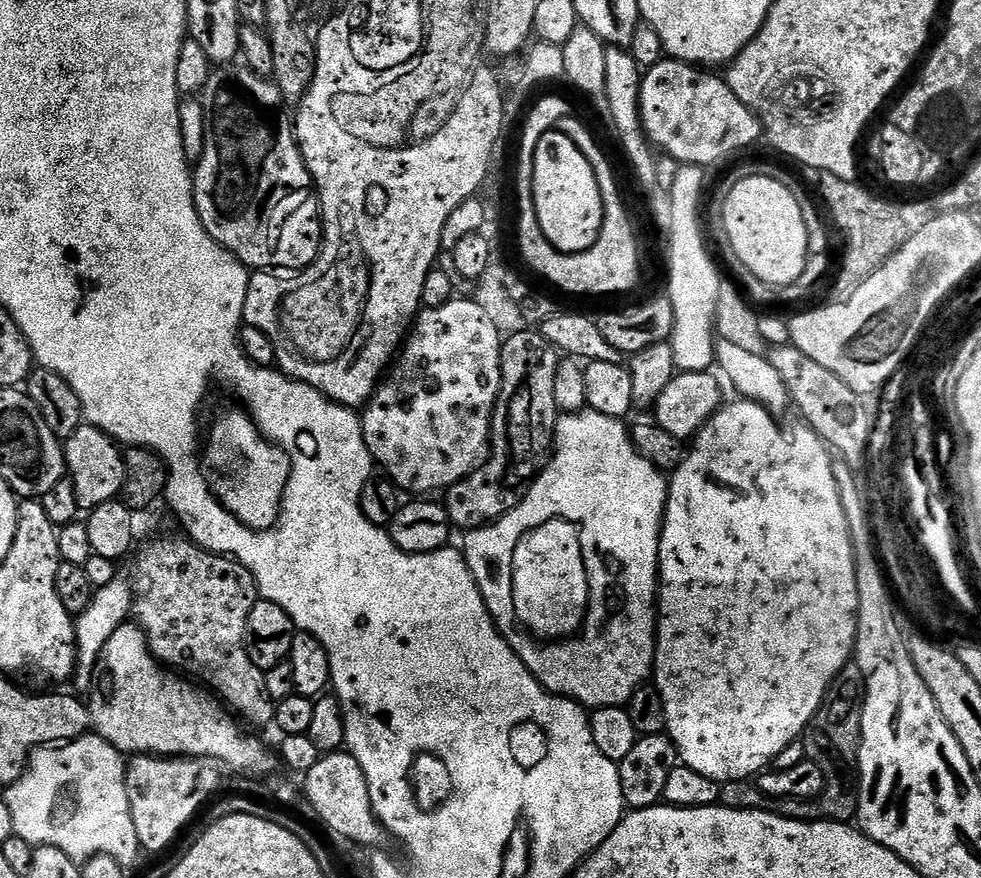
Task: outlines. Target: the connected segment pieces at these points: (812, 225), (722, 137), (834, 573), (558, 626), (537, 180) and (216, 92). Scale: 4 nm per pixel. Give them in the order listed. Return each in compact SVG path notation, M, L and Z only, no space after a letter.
M740 164L728 177L724 180L723 187L730 189L739 180L745 180L751 176L765 176L766 178L774 178L778 182L782 182L782 186L786 186L794 194L794 198L798 202L798 206L802 210L802 222L806 222L806 234L808 235L808 257L806 258L806 266L802 270L802 275L794 278L792 284L786 286L774 286L773 284L761 284L758 277L753 272L745 272L742 262L731 250L725 251L723 271L729 272L731 279L738 285L739 291L743 293L749 301L757 300L760 304L796 304L799 300L804 300L808 296L808 291L819 282L824 276L824 271L828 268L828 232L824 229L824 220L820 217L820 212L816 209L814 201L808 197L808 192L787 172L784 168L779 168L776 164Z
M665 58L642 77L639 106L645 135L658 150L664 150L667 157L681 165L708 168L763 135L760 118L730 90L723 77L708 72L711 71Z
M736 398L733 404L725 403L721 406L703 428L696 433L690 447L685 451L684 459L671 473L668 480L668 504L664 508L664 524L660 528L660 571L658 573L658 611L656 613L656 663L654 665L654 687L662 694L662 706L666 706L666 722L668 723L666 735L674 742L679 763L690 770L698 770L698 774L706 774L706 778L715 780L721 786L732 784L735 780L748 780L760 775L775 760L786 746L797 743L807 733L813 718L818 714L822 702L828 693L828 687L834 683L840 671L850 663L854 656L856 646L856 611L858 610L858 582L854 570L854 558L857 549L852 549L854 539L848 528L846 514L843 513L842 498L839 496L839 488L835 484L834 456L827 444L820 436L807 426L792 428L789 432L783 432L774 419L774 416L761 404L752 400Z
M552 519L540 527L529 529L522 536L514 550L512 590L517 621L523 629L528 628L531 635L544 640L561 640L575 635L583 627L589 584L585 560L582 558L580 531L575 524L568 520Z
M558 130L547 132L532 151L532 204L536 207L536 220L542 226L542 234L559 252L585 252L592 248L604 224L604 199L594 178L594 166L586 162L586 154Z
M220 66L213 71L211 78L206 82L202 93L204 109L206 110L206 146L202 150L202 158L194 168L194 183L192 193L196 199L198 218L202 226L230 254L234 254L245 268L249 270L284 270L280 268L292 268L288 270L303 270L311 266L320 255L322 243L322 221L320 219L320 199L316 196L312 175L300 153L300 145L296 142L293 121L287 116L286 105L282 94L278 90L275 80L260 76L257 72L251 72L246 66Z

